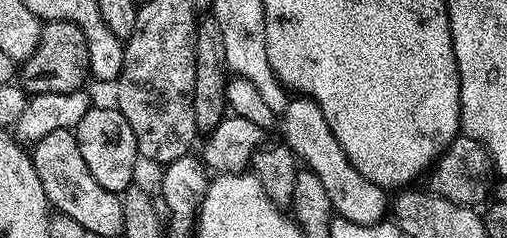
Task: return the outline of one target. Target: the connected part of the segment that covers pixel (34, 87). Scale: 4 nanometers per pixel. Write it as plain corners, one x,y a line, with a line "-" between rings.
51,19
43,22
40,41
36,49
21,64
20,86
30,95
72,93
83,90
87,86
86,79
90,78
88,41
84,41
84,33
80,33
80,29
72,25
72,21

